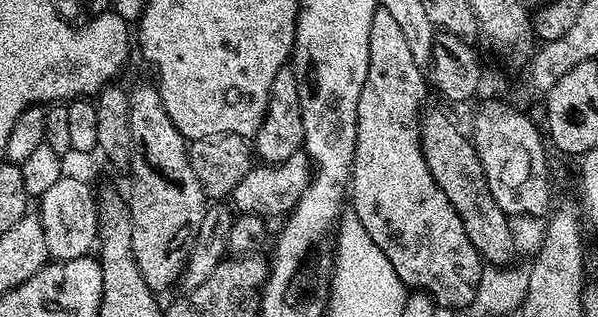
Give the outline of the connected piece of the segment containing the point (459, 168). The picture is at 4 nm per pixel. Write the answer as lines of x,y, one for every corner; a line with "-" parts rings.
427,106
418,121
418,136
424,161
428,165
428,173
432,173
444,197
448,197
452,209
456,209
464,225
464,233
468,233
468,241
472,241
479,256
487,264
509,264
513,260
510,258
514,255
514,231
510,228
511,220
502,212
500,205
496,205
496,197
492,197
492,189
488,189
484,165
467,132
465,135
444,112

